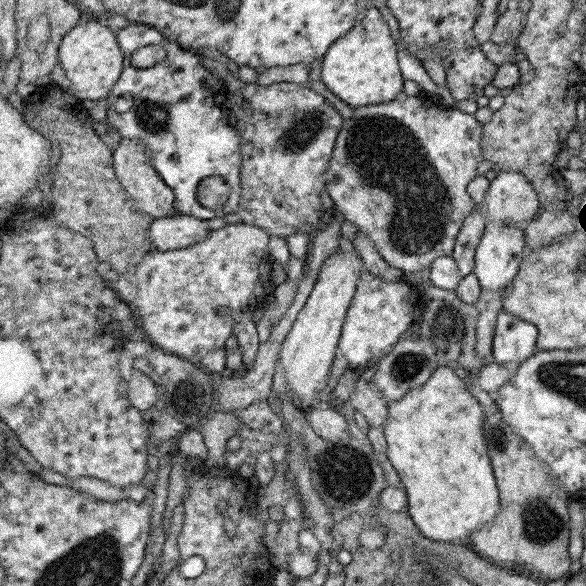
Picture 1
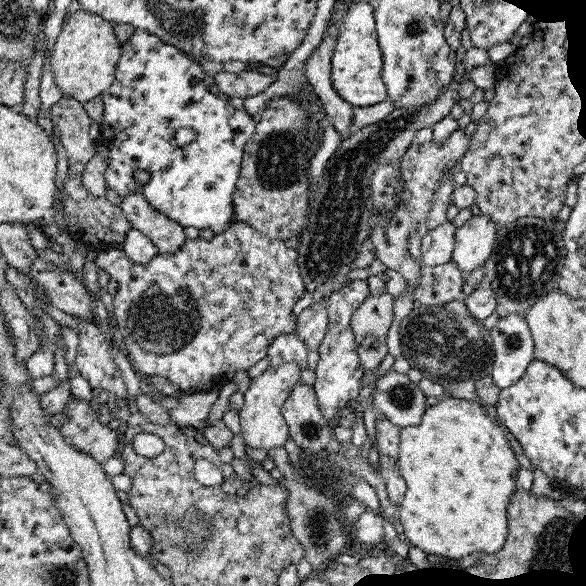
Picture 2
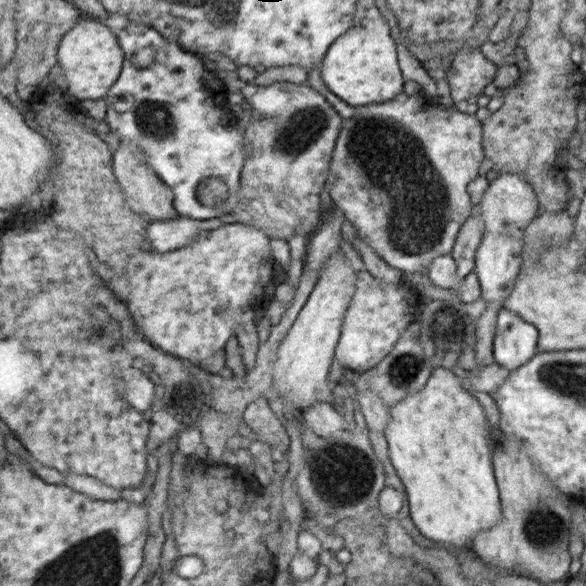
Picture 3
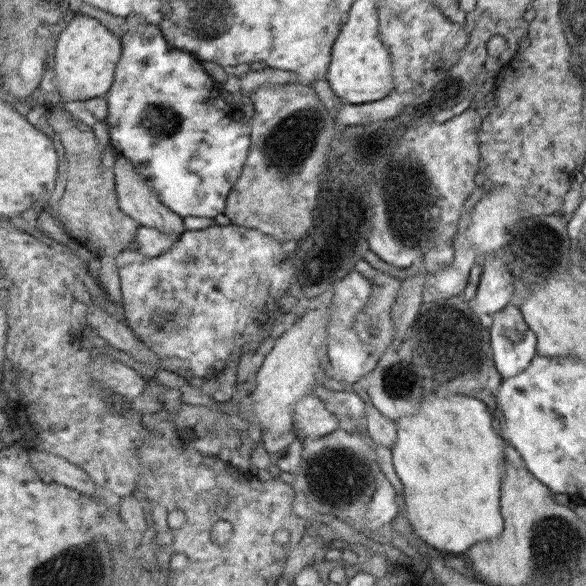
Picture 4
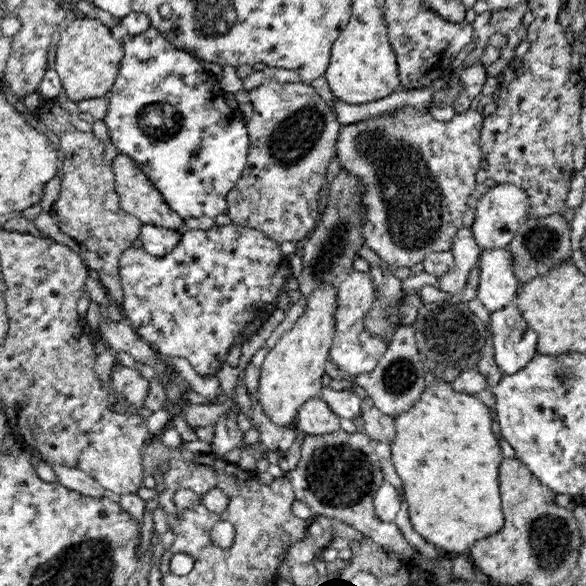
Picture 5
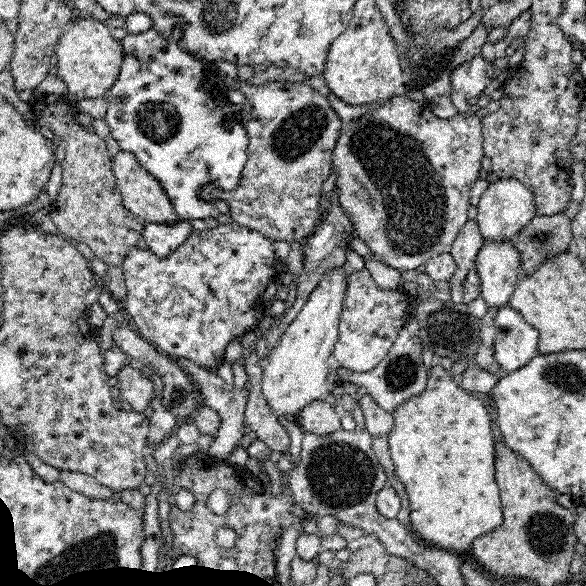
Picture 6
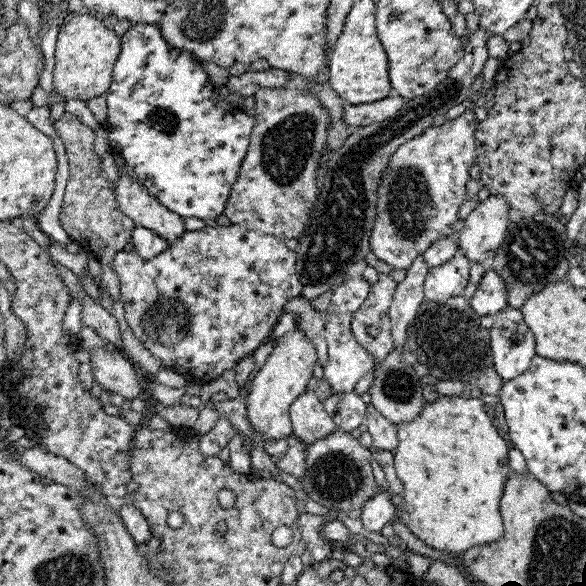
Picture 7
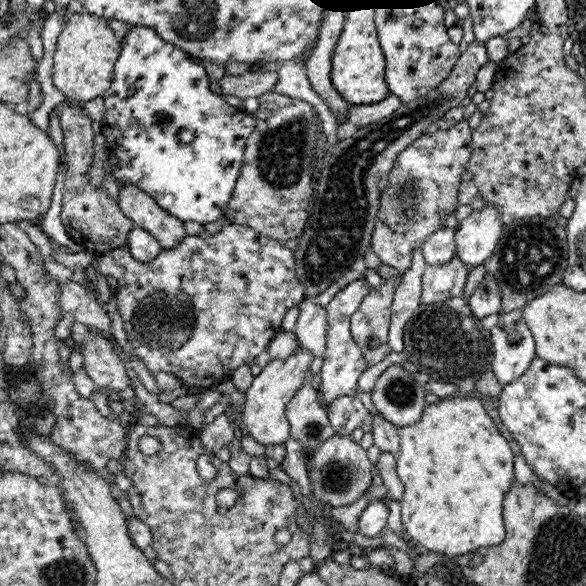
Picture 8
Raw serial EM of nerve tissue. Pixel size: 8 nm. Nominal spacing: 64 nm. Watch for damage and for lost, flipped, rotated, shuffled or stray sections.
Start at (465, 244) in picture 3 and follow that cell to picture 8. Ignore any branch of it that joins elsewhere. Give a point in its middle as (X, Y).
(444, 282)

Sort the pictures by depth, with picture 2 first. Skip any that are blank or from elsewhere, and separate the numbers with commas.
2, 8, 7, 4, 5, 6, 3, 1

